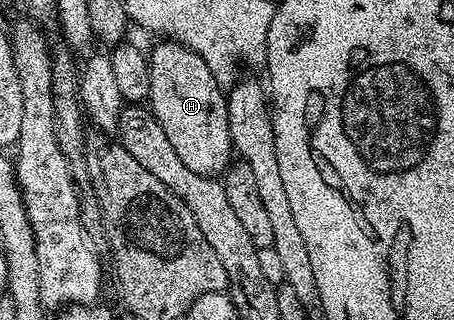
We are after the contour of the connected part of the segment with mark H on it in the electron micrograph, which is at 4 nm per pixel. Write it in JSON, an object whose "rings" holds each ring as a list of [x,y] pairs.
{"rings":[[[170,39],[160,40],[159,43],[160,45],[149,53],[151,68],[149,71],[149,108],[151,113],[157,119],[157,123],[161,123],[161,131],[165,131],[165,136],[169,138],[173,151],[177,151],[181,163],[185,163],[189,171],[197,171],[197,175],[218,178],[227,172],[233,161],[227,93],[209,71],[205,60],[189,47]]]}

